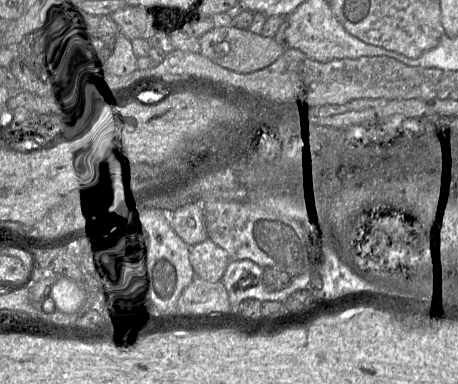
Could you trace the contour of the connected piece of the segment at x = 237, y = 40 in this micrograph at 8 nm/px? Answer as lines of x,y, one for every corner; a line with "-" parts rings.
236,27
213,28
199,38
200,53
212,62
237,73
252,73
264,69
280,58
285,49
274,38

